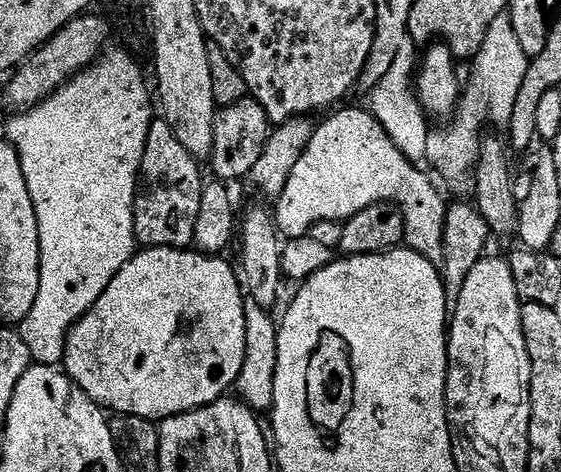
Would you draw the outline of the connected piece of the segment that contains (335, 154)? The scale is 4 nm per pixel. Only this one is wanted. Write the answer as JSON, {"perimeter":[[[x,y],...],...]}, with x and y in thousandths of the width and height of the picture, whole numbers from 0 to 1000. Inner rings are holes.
{"perimeter":[[[651,227],[615,229],[602,233],[611,237],[588,242],[597,246],[583,244],[583,254],[561,269],[535,343],[528,343],[503,413],[494,417],[496,443],[487,443],[485,456],[497,494],[510,504],[544,500],[567,470],[615,470],[642,453],[642,445],[656,445],[656,436],[701,428],[715,441],[717,460],[724,466],[722,515],[752,542],[775,555],[786,553],[799,424],[781,409],[779,394],[750,364],[750,354],[733,347],[727,335],[720,335],[720,326],[713,326],[699,292],[692,292],[684,267],[677,267],[674,252],[658,233]]]}

